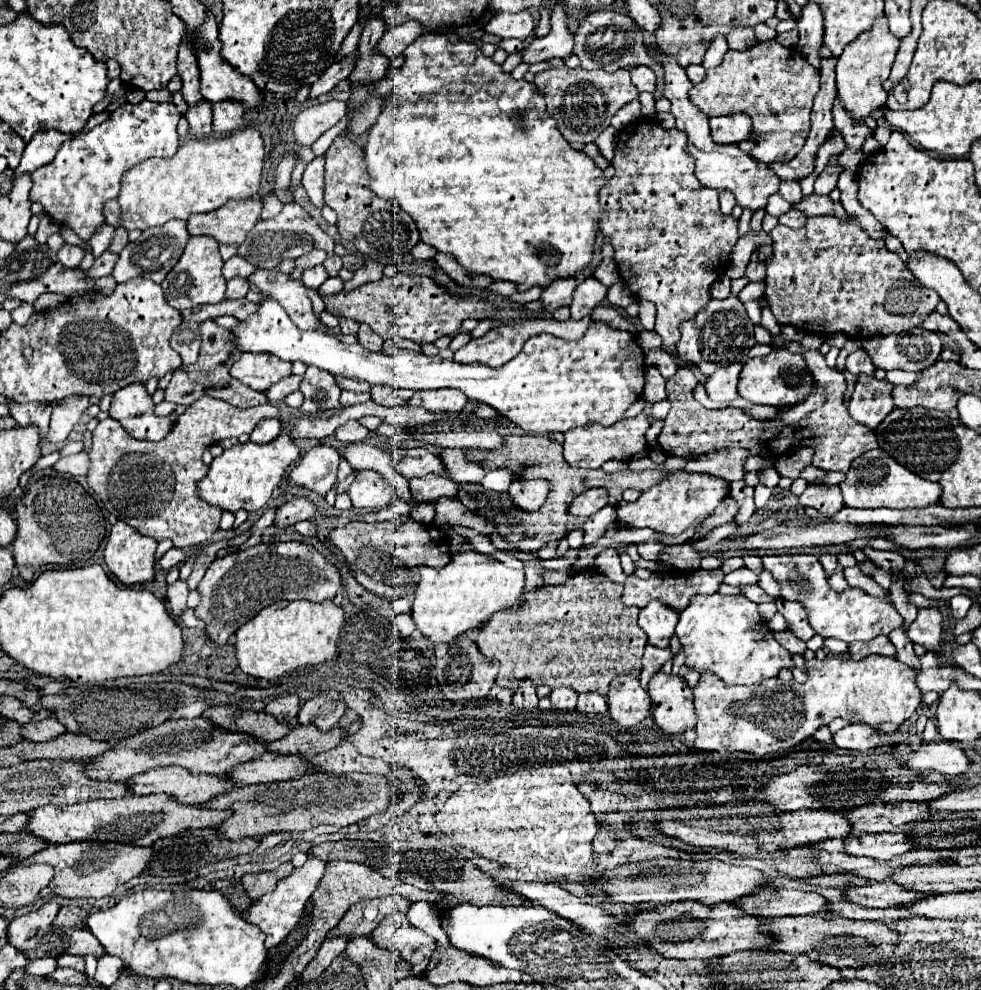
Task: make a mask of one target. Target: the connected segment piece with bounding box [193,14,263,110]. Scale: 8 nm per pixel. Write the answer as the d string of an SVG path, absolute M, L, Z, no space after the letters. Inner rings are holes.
M207 14L207 20L195 32L193 42L195 42L195 54L197 54L197 62L199 62L199 70L201 70L201 94L205 100L209 100L211 104L223 102L223 100L235 100L235 102L241 102L243 106L247 106L251 110L263 106L263 94L253 84L253 80L249 76L243 76L241 72L237 72L235 68L227 66L227 62L223 62L223 58L219 58L221 42L217 38L217 24L215 24L213 14Z

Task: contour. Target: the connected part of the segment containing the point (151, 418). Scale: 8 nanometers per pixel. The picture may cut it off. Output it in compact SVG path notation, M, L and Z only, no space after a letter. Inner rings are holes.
M131 384L113 394L109 416L137 440L159 442L173 428L173 420L155 416L155 404L145 384Z

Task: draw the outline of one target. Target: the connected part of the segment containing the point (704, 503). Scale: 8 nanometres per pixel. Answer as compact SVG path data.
M683 470L669 472L659 484L643 490L639 500L621 502L617 506L617 520L635 528L651 528L663 534L677 536L685 532L695 520L699 520L697 532L701 532L701 522L719 506L719 502L729 494L729 482L709 474L691 474Z

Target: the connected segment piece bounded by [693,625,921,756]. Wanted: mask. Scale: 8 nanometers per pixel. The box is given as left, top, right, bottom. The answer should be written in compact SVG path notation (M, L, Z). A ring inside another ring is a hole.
M904 625L895 628L889 634L889 640L897 648L899 660L883 656L867 656L863 660L835 656L825 660L813 658L807 662L809 680L805 684L797 684L795 680L787 684L779 678L771 678L759 686L723 686L723 682L713 678L713 674L703 674L701 682L693 690L697 712L695 748L719 754L747 752L767 756L793 750L833 718L866 724L905 722L921 704L921 692L915 684L913 672L919 670L919 658L913 652L913 642L907 638Z

